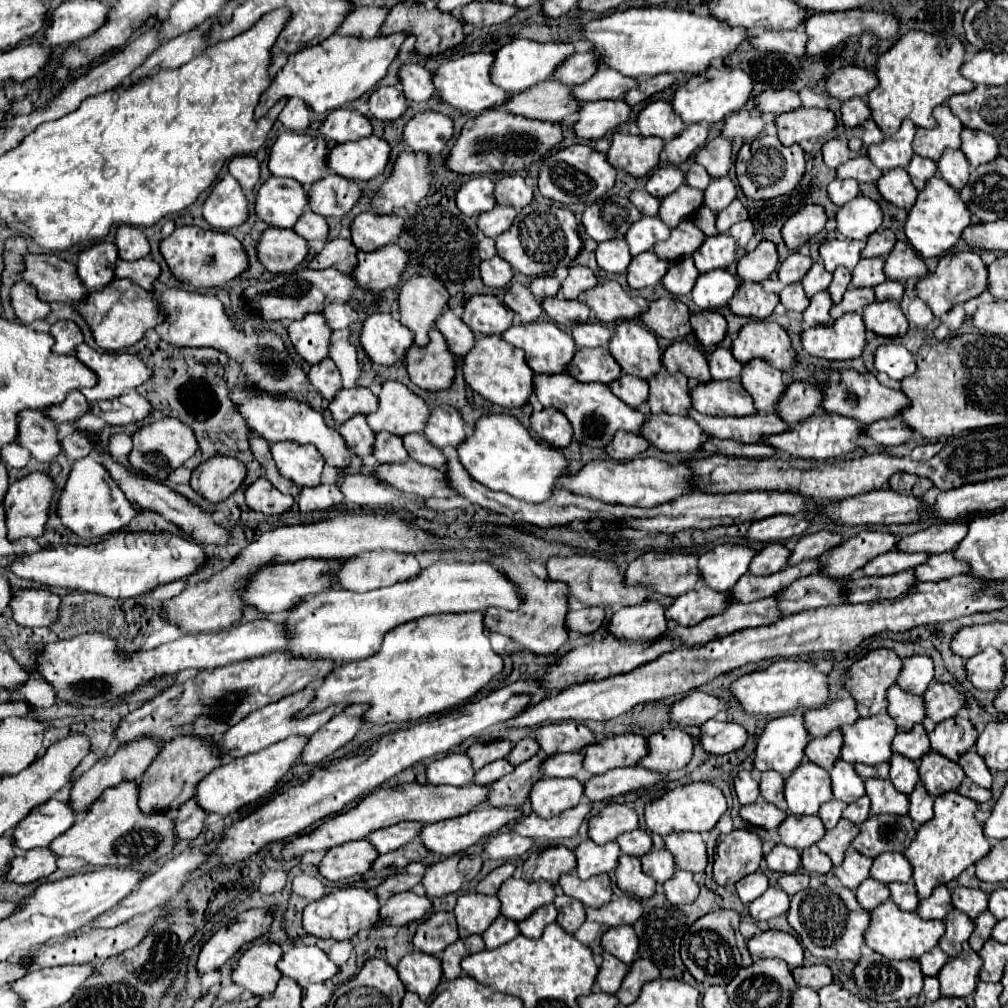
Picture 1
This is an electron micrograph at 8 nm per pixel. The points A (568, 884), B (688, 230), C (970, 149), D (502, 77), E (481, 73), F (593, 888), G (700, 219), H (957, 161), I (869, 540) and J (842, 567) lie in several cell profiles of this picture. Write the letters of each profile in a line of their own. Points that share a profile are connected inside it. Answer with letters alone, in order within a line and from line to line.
A F
B
C
D
E
G
H
I J

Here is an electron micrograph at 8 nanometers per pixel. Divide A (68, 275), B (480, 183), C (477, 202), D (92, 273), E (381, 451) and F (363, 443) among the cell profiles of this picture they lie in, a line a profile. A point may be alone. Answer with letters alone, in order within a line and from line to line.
A
B C
D
E
F

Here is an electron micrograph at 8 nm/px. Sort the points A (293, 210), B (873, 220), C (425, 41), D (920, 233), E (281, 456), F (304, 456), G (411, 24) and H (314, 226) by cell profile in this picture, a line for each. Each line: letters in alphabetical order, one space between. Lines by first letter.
A
B
C G
D
E F
H

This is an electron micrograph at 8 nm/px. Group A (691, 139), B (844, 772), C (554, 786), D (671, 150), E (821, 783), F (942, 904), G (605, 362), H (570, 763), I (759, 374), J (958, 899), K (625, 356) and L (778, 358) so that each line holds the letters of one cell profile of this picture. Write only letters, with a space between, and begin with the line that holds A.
A D
B
C
E
F
G
H
I
J
K
L

